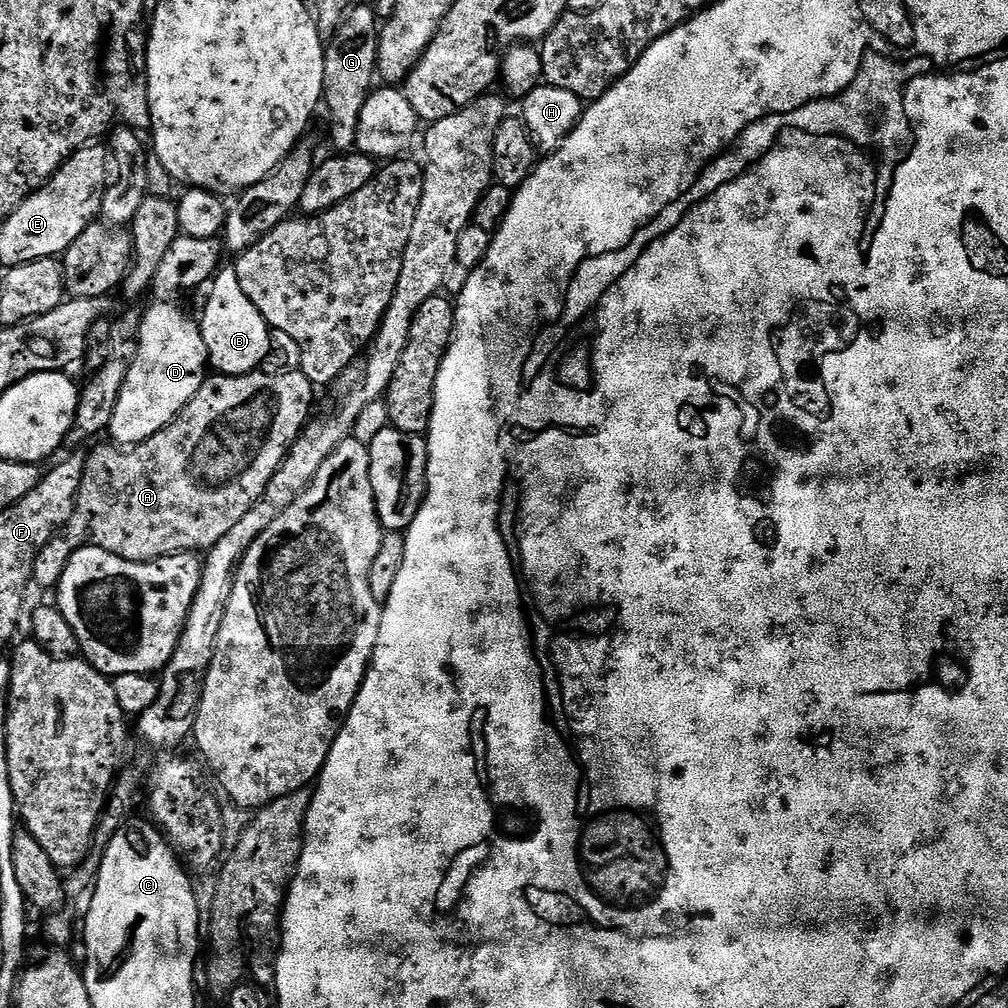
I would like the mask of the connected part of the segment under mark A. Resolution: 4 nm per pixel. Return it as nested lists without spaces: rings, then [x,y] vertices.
[[[255,370],[241,376],[209,375],[192,401],[166,427],[141,444],[121,446],[107,442],[92,453],[89,451],[68,523],[42,546],[34,562],[32,578],[46,590],[55,589],[62,570],[66,570],[66,562],[70,562],[79,548],[89,546],[104,548],[134,562],[213,548],[246,510],[262,498],[264,487],[274,478],[292,443],[313,415],[314,386],[304,372],[264,371]]]

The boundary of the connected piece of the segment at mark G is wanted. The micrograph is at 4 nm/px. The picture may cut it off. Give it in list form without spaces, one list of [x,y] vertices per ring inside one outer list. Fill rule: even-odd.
[[[364,2],[357,3],[345,14],[324,49],[322,104],[325,109],[328,107],[328,136],[337,153],[348,154],[356,148],[358,118],[377,79],[376,55],[380,45],[380,29],[378,20],[376,24],[375,10]]]

